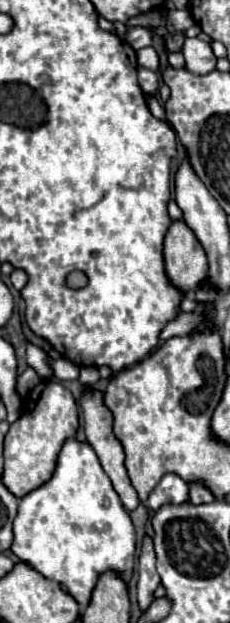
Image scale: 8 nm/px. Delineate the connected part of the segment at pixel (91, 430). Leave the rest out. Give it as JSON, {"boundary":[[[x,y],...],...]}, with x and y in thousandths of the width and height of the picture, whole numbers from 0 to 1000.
{"boundary":[[[378,628],[352,640],[352,660],[361,660],[361,673],[370,673],[370,698],[378,698],[378,708],[387,714],[413,721],[430,740],[439,740],[439,750],[448,756],[474,762],[517,801],[526,801],[526,811],[552,817],[552,820],[578,820],[596,811],[604,811],[604,801],[596,801],[596,791],[552,766],[552,756],[543,756],[543,727],[535,727],[535,717],[526,711],[500,705],[491,698],[491,669],[483,669],[483,660],[448,650],[448,634],[430,628]]]}

